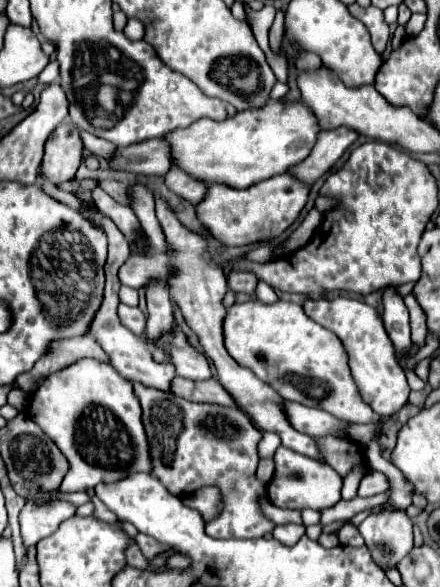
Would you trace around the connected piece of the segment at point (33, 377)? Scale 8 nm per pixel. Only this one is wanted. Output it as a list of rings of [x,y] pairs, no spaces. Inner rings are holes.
[[[80,336],[80,338],[70,338],[64,342],[54,342],[52,344],[52,354],[48,358],[40,358],[36,366],[28,374],[20,374],[16,378],[16,384],[28,392],[34,394],[38,386],[54,372],[68,368],[72,362],[78,362],[80,358],[94,358],[98,362],[110,362],[108,354],[102,350],[96,338],[92,336]]]

